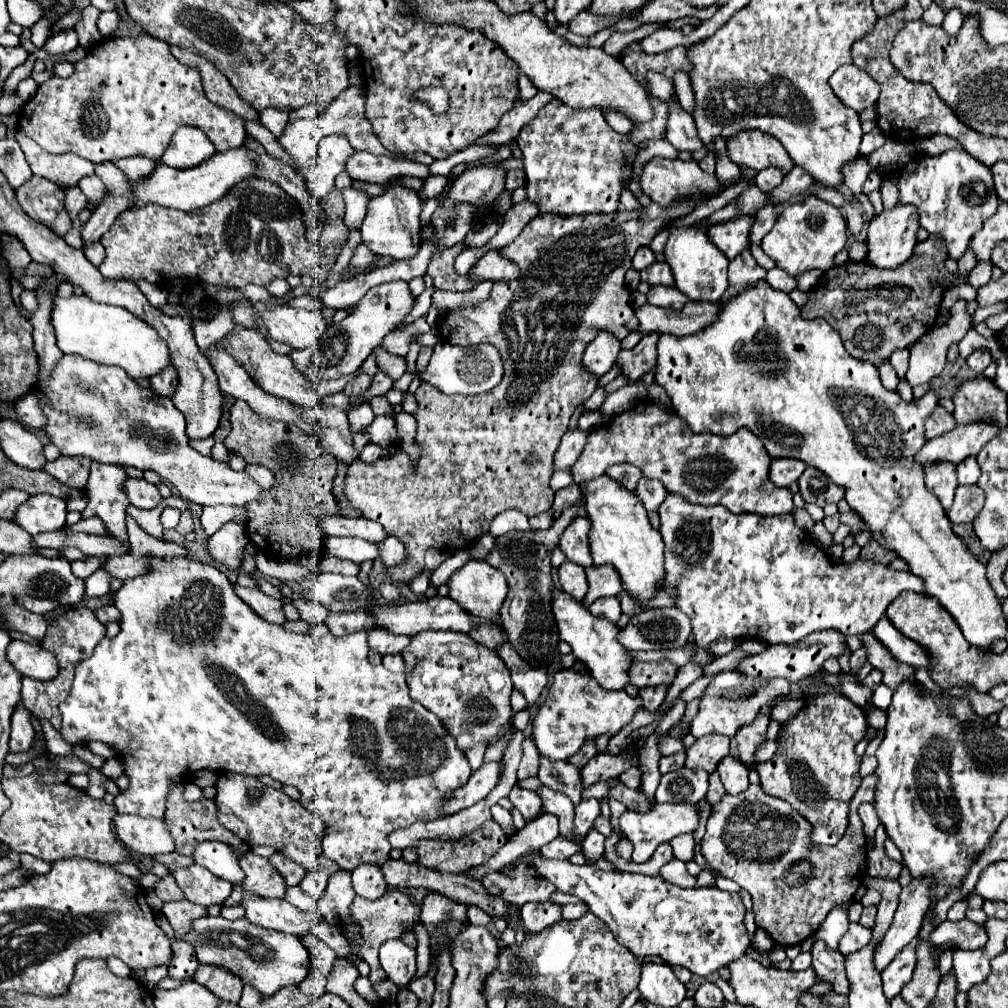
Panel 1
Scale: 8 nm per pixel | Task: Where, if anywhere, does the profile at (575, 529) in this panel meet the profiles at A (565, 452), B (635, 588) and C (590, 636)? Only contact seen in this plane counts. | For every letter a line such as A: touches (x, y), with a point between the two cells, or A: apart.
A: apart
B: touches (587, 537)
C: apart

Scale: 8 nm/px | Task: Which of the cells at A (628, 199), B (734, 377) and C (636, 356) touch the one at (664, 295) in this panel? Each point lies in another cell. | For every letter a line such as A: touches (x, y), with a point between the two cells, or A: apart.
A: apart
B: apart
C: apart

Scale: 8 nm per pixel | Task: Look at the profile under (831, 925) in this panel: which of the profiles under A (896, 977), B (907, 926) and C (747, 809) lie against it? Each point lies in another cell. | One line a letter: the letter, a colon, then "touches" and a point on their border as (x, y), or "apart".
A: apart
B: apart
C: touches (827, 915)

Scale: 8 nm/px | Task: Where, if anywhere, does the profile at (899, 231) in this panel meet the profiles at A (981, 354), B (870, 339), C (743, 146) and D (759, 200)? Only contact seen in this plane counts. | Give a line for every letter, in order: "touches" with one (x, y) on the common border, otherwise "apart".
A: apart
B: touches (893, 267)
C: apart
D: apart

